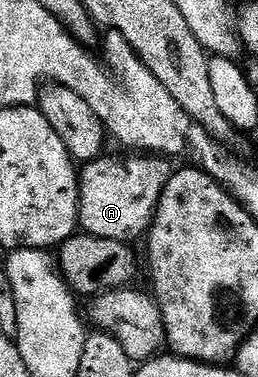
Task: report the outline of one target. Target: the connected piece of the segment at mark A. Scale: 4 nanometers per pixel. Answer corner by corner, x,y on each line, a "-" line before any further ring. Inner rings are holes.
155,154
132,157
132,160
88,160
78,169
79,228
86,235
124,242
146,237
159,195
165,190
173,168

